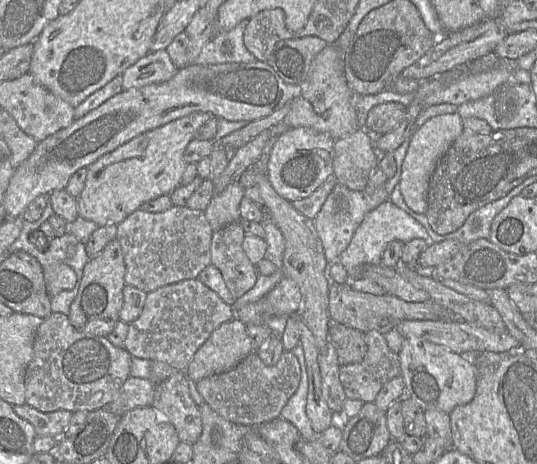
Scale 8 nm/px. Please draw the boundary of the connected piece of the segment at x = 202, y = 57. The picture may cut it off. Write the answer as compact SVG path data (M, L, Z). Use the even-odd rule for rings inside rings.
M250 19L242 20L229 31L219 31L202 48L195 63L213 65L226 62L250 63L255 56L244 45L244 31Z

